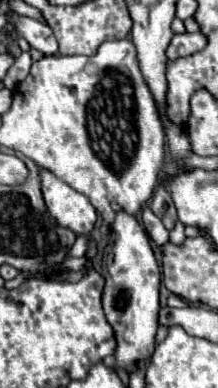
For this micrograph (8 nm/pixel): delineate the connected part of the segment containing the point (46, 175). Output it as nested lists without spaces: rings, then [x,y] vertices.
[[[48,169],[40,171],[42,197],[48,213],[66,229],[72,229],[76,235],[90,233],[96,225],[96,211],[92,203],[70,185],[62,183]]]

